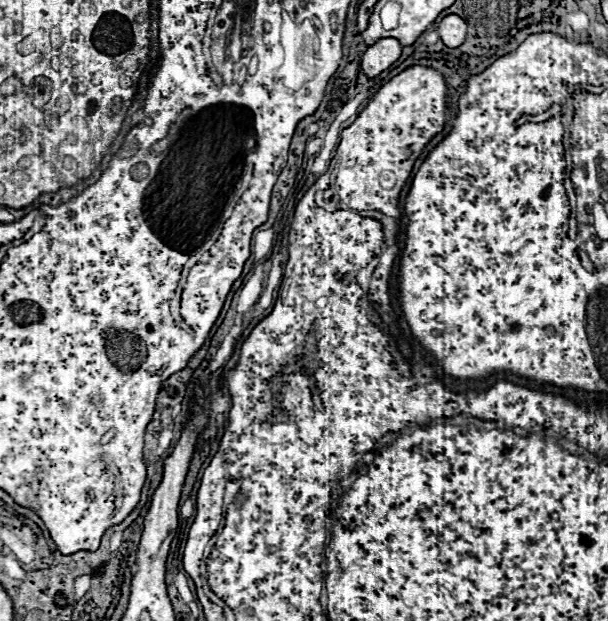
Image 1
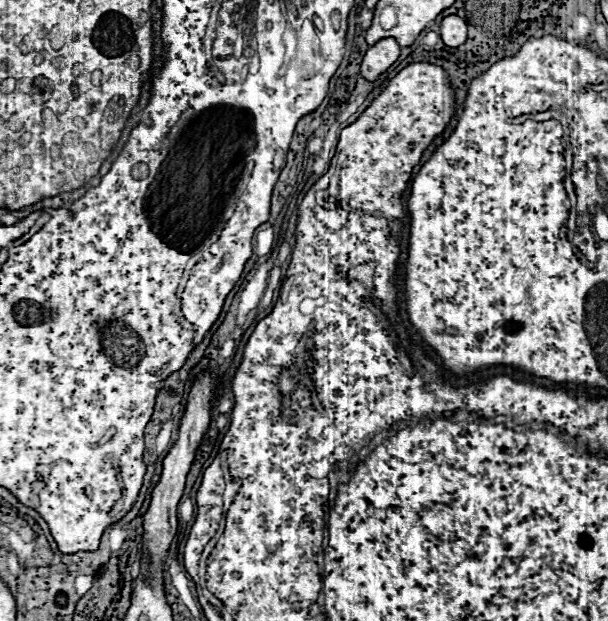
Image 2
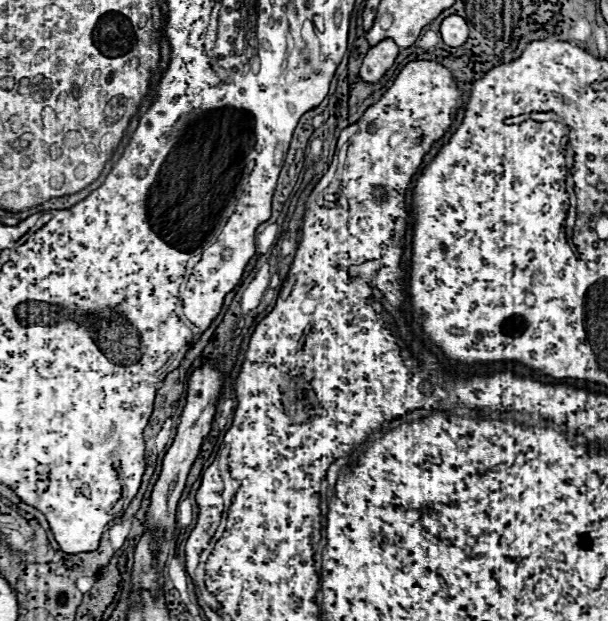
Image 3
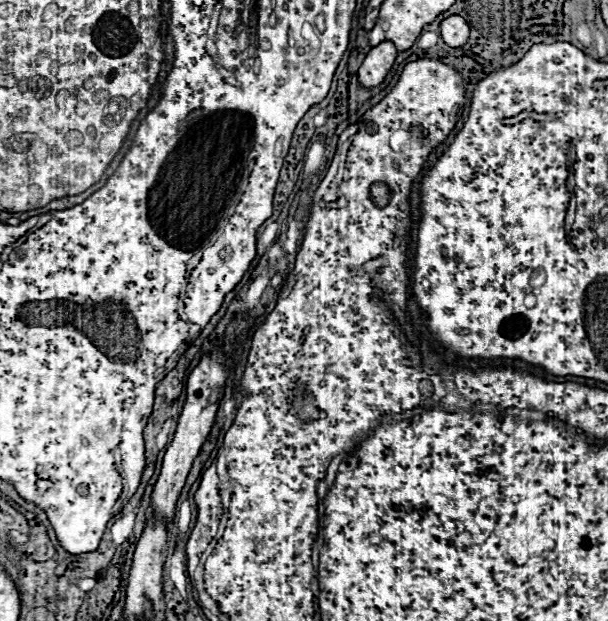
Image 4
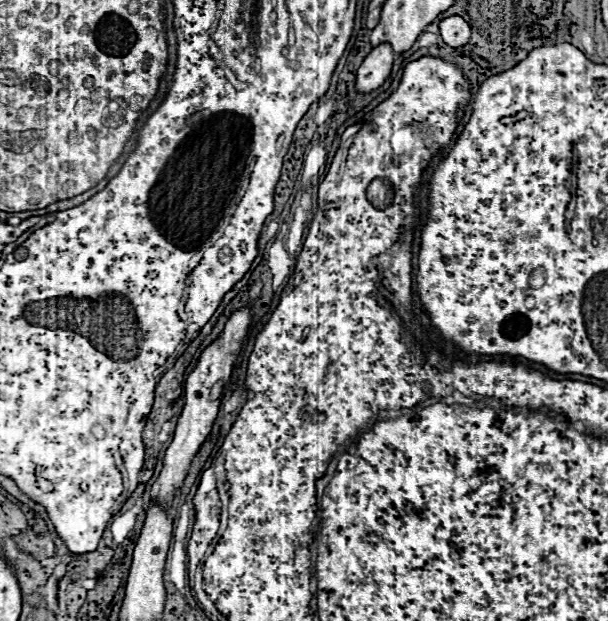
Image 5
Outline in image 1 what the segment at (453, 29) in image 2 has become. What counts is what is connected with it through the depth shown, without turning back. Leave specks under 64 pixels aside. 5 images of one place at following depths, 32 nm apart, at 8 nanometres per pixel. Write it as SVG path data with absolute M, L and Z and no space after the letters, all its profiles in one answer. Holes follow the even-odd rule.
M450 14L450 16L442 18L442 22L438 26L438 34L446 46L458 48L466 40L466 22L460 16Z

